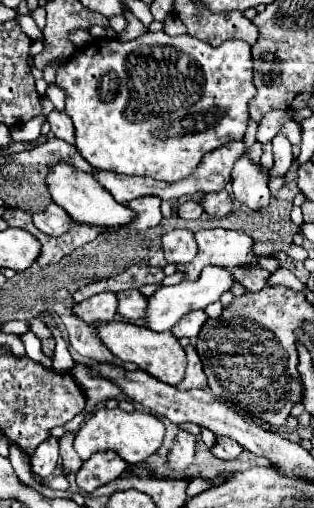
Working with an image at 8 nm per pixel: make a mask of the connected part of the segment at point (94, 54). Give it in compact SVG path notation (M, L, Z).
M160 30L130 42L116 38L92 40L58 66L56 84L66 92L64 112L76 128L76 148L88 164L98 170L176 182L192 174L206 152L244 136L250 116L248 102L256 94L252 76L252 54L246 42L228 40L214 48L190 34L168 36Z

